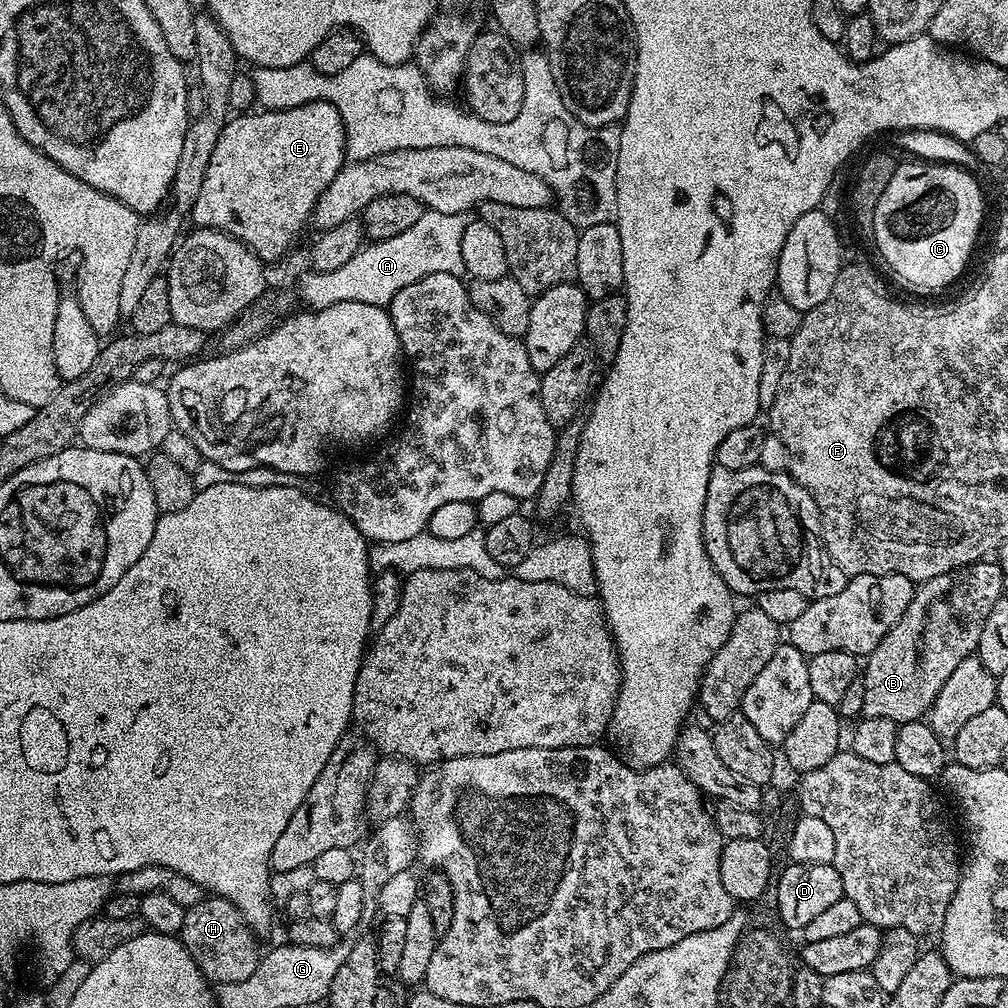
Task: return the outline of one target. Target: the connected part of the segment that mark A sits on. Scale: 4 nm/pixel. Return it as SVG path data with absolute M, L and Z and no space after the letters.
M425 210L422 218L409 226L403 234L394 238L365 243L350 258L350 262L338 266L338 270L318 272L309 270L300 276L296 288L309 309L325 308L334 302L370 302L379 308L385 307L398 294L414 282L430 274L465 275L462 262L462 230L466 230L469 217L463 212L442 214Z

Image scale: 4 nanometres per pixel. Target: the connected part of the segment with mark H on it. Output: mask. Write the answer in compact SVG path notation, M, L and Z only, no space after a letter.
M209 895L198 902L198 906L187 908L178 938L186 946L190 958L194 958L204 979L213 985L242 982L242 978L250 978L262 955L261 949L256 949L256 933L250 931L239 910L220 896Z

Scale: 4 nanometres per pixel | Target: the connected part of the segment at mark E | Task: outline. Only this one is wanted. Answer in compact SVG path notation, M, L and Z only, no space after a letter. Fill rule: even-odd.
M321 100L285 112L255 111L249 116L233 115L222 134L218 134L218 143L214 146L206 178L202 178L202 190L198 190L190 220L195 227L213 228L241 240L259 260L271 262L282 259L291 250L304 223L313 219L322 190L334 182L344 167L344 123L335 106Z

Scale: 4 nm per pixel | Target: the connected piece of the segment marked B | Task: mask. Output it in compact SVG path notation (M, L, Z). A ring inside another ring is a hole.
M985 558L923 581L915 589L906 614L863 661L863 715L890 718L898 726L921 719L931 709L938 690L942 690L946 678L950 678L958 662L977 651L983 623L994 604L1006 592L1004 580L1006 573L999 563ZM932 604L940 604L940 609L936 612L936 621L928 624ZM916 643L924 644L921 660Z

